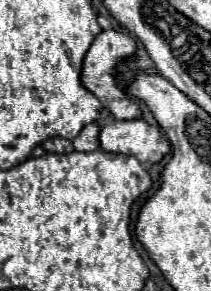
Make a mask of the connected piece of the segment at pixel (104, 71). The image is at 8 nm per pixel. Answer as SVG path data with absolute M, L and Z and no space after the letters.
M102 30L90 50L86 52L84 56L84 70L82 70L82 84L100 98L100 102L112 112L112 116L116 120L136 120L142 116L140 112L140 106L124 94L122 86L118 84L116 80L116 66L124 60L130 60L132 56L136 56L136 42L128 36L128 34L122 34L122 32L116 32L116 30Z

